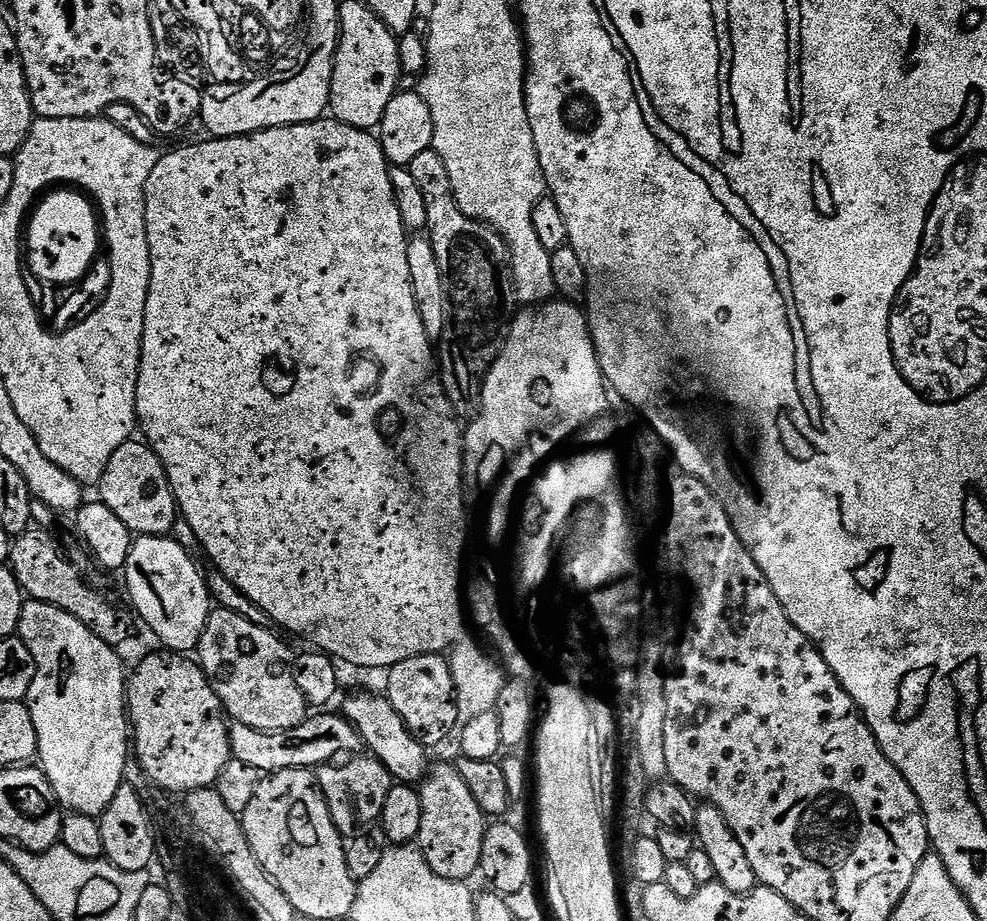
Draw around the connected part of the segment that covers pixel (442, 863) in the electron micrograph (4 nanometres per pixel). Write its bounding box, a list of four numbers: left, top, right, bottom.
[418,762,486,881]

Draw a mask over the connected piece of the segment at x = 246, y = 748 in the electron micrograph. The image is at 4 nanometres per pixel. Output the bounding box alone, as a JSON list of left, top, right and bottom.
[228,714,362,774]

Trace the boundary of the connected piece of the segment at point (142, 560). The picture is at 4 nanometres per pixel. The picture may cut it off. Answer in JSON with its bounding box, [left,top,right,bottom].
[122,535,214,654]

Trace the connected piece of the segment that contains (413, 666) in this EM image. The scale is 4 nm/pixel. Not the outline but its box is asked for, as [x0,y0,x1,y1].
[386,655,460,750]

